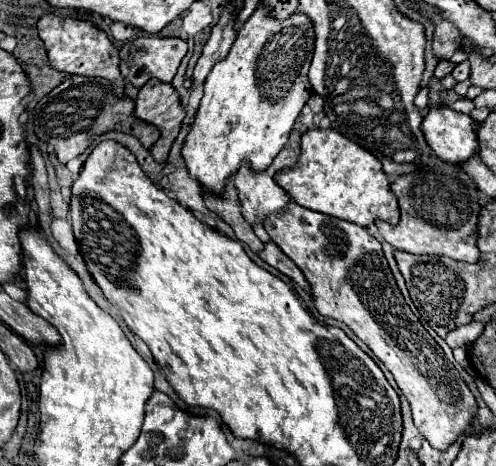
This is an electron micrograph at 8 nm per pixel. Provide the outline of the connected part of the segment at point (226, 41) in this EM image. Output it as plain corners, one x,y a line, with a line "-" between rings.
224,7
216,27
212,27
212,35
206,41
200,59
196,61
192,87
202,87
204,81
206,81
206,75
212,69
212,65
218,63
220,59
224,59
226,53
230,51
230,47
236,39
236,29
234,29
236,19
238,19
238,15
234,15
234,7

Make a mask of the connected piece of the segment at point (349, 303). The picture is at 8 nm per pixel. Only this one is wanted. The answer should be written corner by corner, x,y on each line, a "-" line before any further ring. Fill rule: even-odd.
292,201
280,213
268,213
264,229
304,273
318,313
348,325
388,367
410,401
416,429
432,447
448,449
460,435
472,431
476,399
430,329
406,305
378,239
360,225
306,211

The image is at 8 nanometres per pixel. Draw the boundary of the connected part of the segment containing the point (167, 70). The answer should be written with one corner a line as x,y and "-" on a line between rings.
142,35
120,49
120,73
136,87
142,87
152,77
170,83
186,51
188,45
182,39

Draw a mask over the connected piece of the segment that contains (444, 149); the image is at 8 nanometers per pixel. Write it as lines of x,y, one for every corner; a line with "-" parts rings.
446,105
428,109
422,121
422,133
428,147
446,163
460,165
470,159
470,155
478,153
472,117

